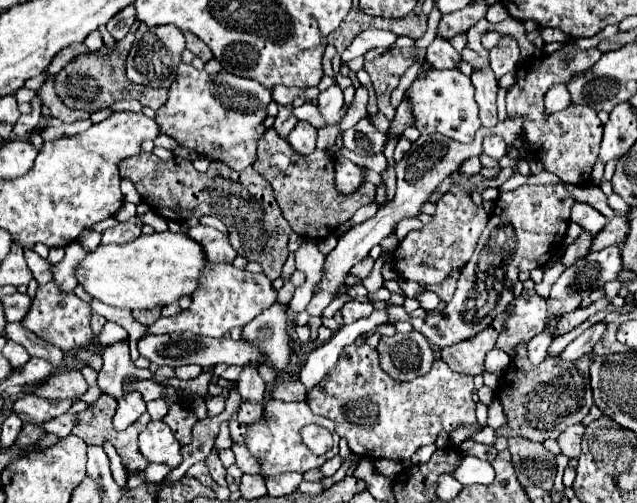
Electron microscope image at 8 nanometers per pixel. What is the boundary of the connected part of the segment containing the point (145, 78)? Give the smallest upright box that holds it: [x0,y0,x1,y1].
[126,24,184,88]

